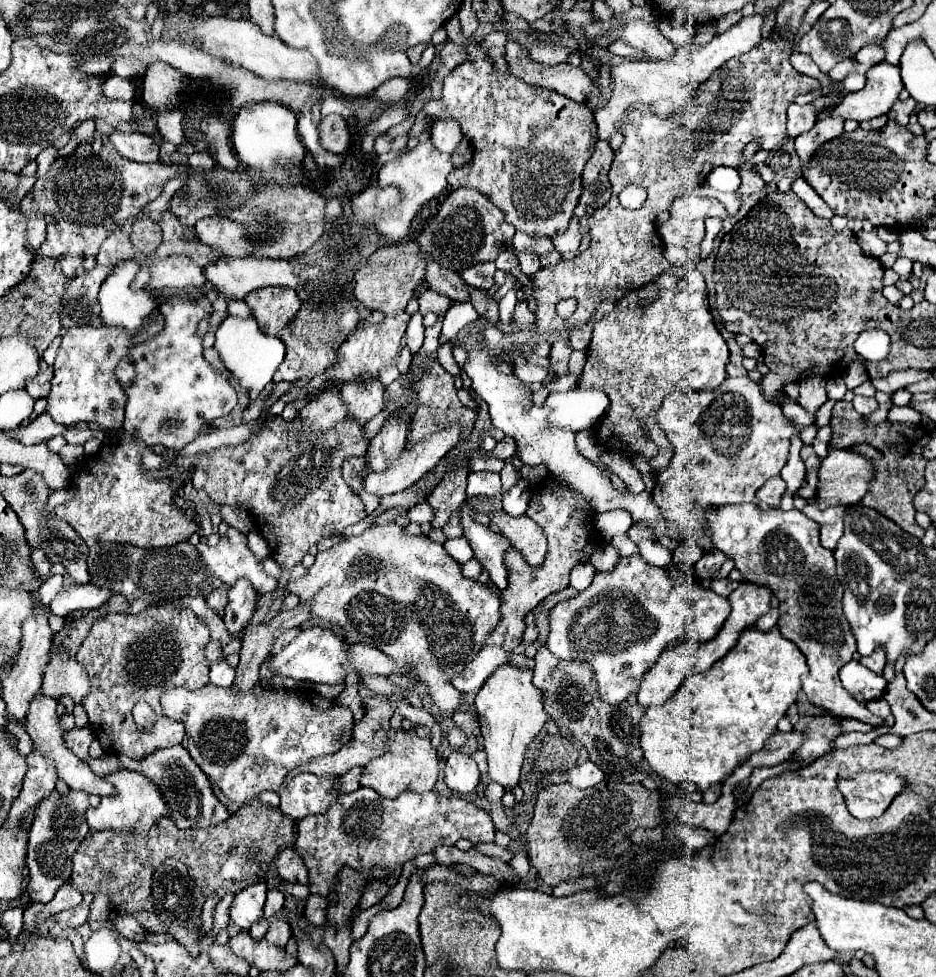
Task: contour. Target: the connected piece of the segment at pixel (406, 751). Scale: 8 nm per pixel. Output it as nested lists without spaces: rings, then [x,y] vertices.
[[[396,731],[388,737],[386,753],[382,757],[376,757],[370,761],[360,777],[360,783],[364,787],[374,789],[382,797],[396,799],[404,791],[430,791],[438,779],[438,753],[432,749],[430,739],[418,737],[414,731]]]

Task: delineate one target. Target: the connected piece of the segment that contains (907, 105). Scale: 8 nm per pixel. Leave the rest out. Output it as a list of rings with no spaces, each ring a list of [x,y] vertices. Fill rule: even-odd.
[[[906,99],[906,101],[896,101],[894,103],[894,109],[888,113],[888,119],[894,119],[894,121],[898,121],[898,123],[902,123],[902,125],[908,125],[908,121],[910,121],[910,113],[914,111],[914,107],[916,107],[916,103],[914,103],[914,99]]]

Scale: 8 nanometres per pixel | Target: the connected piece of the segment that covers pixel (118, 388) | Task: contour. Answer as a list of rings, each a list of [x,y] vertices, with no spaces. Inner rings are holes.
[[[156,311],[150,319],[150,323],[138,333],[128,335],[124,329],[114,327],[72,327],[62,337],[62,347],[58,351],[58,357],[54,361],[54,379],[52,379],[52,391],[48,395],[48,413],[56,423],[62,423],[66,427],[86,421],[86,423],[98,423],[104,429],[120,429],[124,421],[124,407],[126,407],[126,393],[122,391],[122,385],[118,383],[114,369],[120,363],[122,357],[130,353],[130,349],[148,337],[154,337],[162,331],[164,319]]]

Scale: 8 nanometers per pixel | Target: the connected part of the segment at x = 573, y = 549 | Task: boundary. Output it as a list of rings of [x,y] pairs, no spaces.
[[[550,477],[542,485],[532,485],[530,493],[532,497],[530,497],[526,515],[530,515],[530,519],[534,519],[544,529],[544,535],[548,539],[548,553],[542,567],[530,567],[522,559],[522,553],[518,549],[512,547],[510,551],[506,551],[504,563],[508,565],[508,587],[500,595],[502,619],[498,627],[486,637],[484,645],[500,645],[500,647],[506,647],[508,651],[516,649],[522,643],[522,633],[526,629],[526,623],[524,623],[526,613],[550,593],[564,589],[568,585],[570,569],[578,563],[588,563],[592,553],[604,545],[602,535],[598,537],[594,523],[590,523],[594,515],[594,507],[590,507],[586,499],[570,491],[570,487],[564,481]]]

